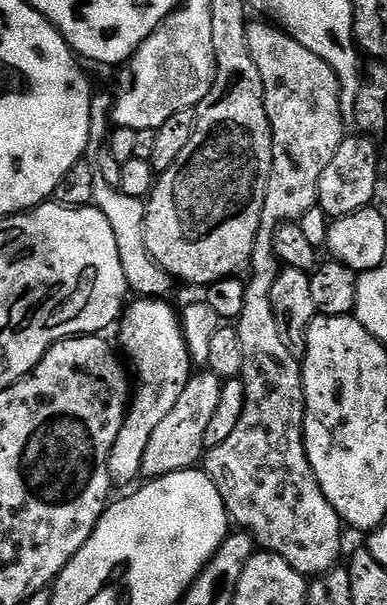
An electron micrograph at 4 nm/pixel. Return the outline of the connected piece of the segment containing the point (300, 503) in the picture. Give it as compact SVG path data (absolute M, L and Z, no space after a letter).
M266 20L251 21L246 28L248 36L248 52L254 54L254 63L260 72L260 80L264 84L264 104L268 112L268 120L272 128L272 172L268 180L268 192L264 200L264 212L260 220L260 228L256 236L254 251L248 263L248 270L254 275L246 282L244 296L244 312L236 320L236 329L243 348L244 364L240 380L244 384L246 403L240 416L240 424L236 424L232 436L224 440L224 444L211 446L204 454L206 475L216 484L220 496L226 505L226 513L230 515L233 525L241 528L254 539L263 551L280 556L295 572L303 576L321 576L329 574L339 565L338 557L342 554L342 517L328 504L320 484L316 480L316 472L312 472L312 464L308 464L308 456L304 448L304 416L306 415L306 397L302 387L302 363L292 352L288 352L288 344L284 344L280 336L280 328L276 324L276 316L272 312L272 284L276 284L276 276L280 263L274 255L274 233L285 222L298 222L318 204L320 176L324 176L324 168L336 156L336 148L340 148L348 130L342 123L342 105L344 99L342 88L338 85L336 72L320 60L315 52L308 52L304 44L300 44Z

